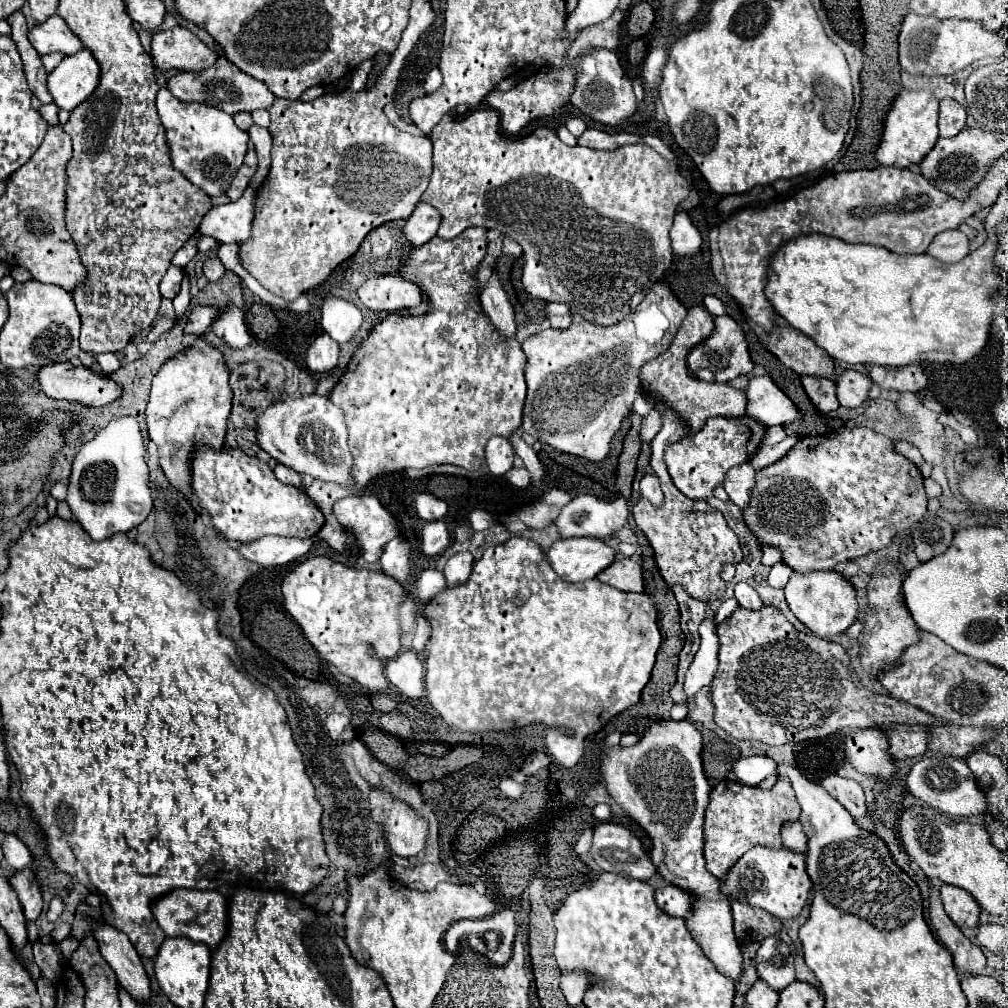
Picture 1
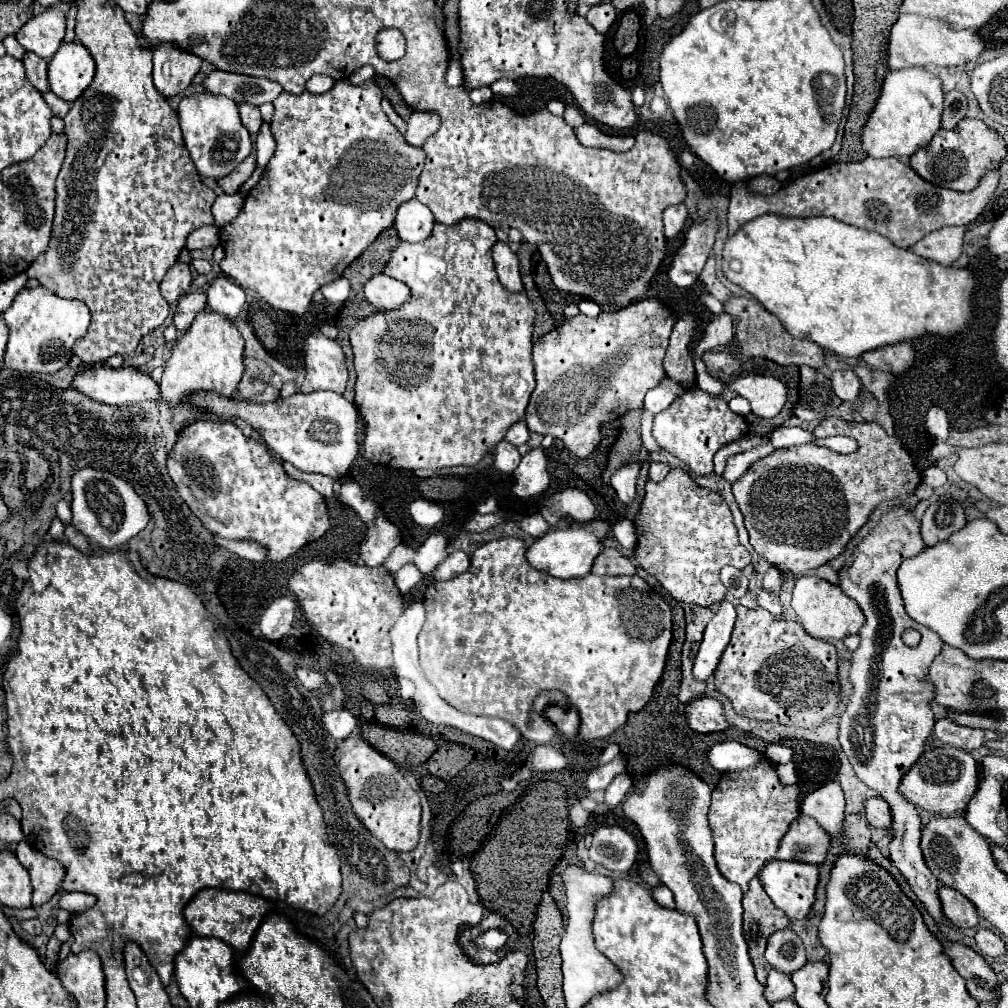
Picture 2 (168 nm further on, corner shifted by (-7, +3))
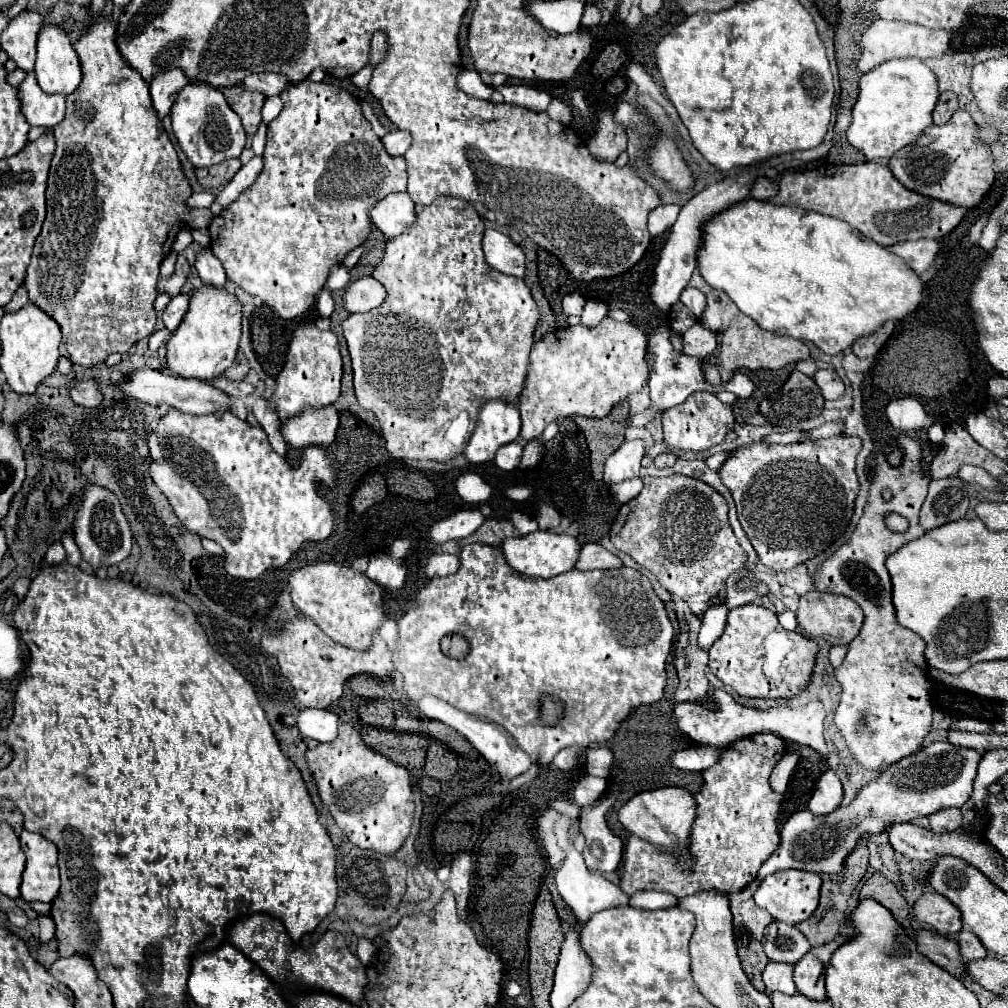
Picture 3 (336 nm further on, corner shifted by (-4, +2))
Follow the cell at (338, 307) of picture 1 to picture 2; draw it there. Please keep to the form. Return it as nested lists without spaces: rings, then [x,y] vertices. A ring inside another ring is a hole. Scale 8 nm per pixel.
[[[338,278],[326,286],[322,286],[322,294],[326,296],[326,300],[330,300],[330,304],[334,306],[334,310],[338,312],[342,308],[342,304],[346,302],[350,292],[350,284],[344,278]]]

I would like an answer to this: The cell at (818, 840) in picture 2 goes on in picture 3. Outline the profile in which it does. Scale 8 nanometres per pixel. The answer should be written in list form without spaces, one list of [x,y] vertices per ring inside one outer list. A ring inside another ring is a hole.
[[[947,741],[931,743],[883,771],[877,779],[873,779],[859,791],[857,799],[853,799],[851,805],[839,807],[823,817],[817,817],[807,809],[793,813],[781,829],[781,843],[777,851],[761,865],[759,879],[765,879],[767,875],[783,869],[839,873],[845,857],[855,847],[855,841],[859,837],[881,833],[891,823],[913,821],[915,817],[927,817],[941,809],[965,805],[973,791],[979,761],[981,753],[975,749],[955,747]]]

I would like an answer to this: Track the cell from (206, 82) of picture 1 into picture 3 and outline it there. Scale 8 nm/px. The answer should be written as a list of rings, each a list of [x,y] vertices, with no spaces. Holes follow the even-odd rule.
[[[259,73],[259,75],[249,75],[239,87],[245,91],[259,91],[265,97],[273,97],[287,87],[287,79],[277,73]]]

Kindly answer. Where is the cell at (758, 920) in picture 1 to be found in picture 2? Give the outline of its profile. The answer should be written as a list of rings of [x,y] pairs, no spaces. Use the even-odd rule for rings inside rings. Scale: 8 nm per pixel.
[[[758,876],[750,880],[750,890],[742,898],[742,906],[744,906],[744,938],[750,948],[756,978],[760,984],[766,984],[766,976],[772,970],[772,966],[764,958],[766,940],[774,930],[786,928],[790,920],[772,904]]]

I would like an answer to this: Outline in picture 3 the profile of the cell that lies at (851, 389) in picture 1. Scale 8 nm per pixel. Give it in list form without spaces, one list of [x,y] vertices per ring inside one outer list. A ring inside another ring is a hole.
[[[821,369],[821,371],[815,373],[813,379],[819,385],[819,389],[821,389],[821,393],[823,393],[825,399],[839,399],[839,397],[843,397],[845,385],[843,385],[841,377],[835,371]]]

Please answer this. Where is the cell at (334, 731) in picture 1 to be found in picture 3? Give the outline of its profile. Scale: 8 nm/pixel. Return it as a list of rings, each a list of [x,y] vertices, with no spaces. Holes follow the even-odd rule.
[[[305,709],[297,719],[289,717],[289,723],[295,723],[305,737],[319,743],[329,743],[339,733],[339,717],[327,709]]]

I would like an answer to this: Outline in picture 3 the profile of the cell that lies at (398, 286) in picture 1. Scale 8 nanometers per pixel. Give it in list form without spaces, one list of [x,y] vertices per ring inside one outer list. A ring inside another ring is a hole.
[[[363,277],[353,281],[343,295],[345,301],[345,309],[349,313],[359,313],[359,311],[371,311],[375,307],[379,307],[387,297],[385,287],[375,281],[373,277]]]

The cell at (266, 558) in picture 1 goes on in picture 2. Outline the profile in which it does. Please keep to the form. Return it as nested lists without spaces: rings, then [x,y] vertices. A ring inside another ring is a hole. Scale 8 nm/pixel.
[[[216,538],[216,544],[220,548],[226,548],[234,554],[238,554],[244,560],[250,562],[264,562],[264,548],[260,548],[260,544],[252,544],[252,542],[236,542],[236,540],[224,540],[224,538]]]

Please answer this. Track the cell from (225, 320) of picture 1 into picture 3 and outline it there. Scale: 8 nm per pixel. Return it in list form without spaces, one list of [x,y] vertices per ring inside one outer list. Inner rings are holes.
[[[205,249],[203,253],[199,253],[195,267],[197,267],[197,271],[199,271],[199,277],[201,277],[203,285],[225,289],[225,285],[227,285],[225,271],[223,271],[223,267],[221,267],[221,261],[219,261],[213,253],[209,253],[207,249]]]

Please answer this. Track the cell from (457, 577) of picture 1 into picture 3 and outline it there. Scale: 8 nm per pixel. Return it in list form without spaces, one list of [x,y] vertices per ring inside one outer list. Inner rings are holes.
[[[433,553],[427,561],[427,567],[425,567],[425,573],[427,577],[447,577],[447,575],[453,575],[457,573],[457,569],[461,567],[459,563],[459,557],[455,555],[447,555],[447,553]]]

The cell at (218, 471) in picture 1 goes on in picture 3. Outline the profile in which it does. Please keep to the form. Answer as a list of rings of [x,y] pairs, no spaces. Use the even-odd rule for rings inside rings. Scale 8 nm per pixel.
[[[177,409],[159,419],[159,425],[149,433],[151,451],[151,477],[173,505],[179,521],[193,529],[199,537],[213,539],[225,549],[229,573],[239,579],[257,579],[271,567],[285,565],[305,541],[325,541],[333,531],[331,507],[319,497],[318,487],[335,487],[337,467],[347,459],[347,445],[331,449],[312,445],[303,450],[299,467],[291,467],[279,457],[261,427],[251,427],[233,413],[215,415],[187,415]]]

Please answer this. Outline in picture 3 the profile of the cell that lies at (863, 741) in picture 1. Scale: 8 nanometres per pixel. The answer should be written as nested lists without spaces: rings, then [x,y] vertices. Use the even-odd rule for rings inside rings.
[[[901,437],[899,447],[905,457],[899,467],[891,467],[885,455],[877,457],[875,479],[871,483],[869,499],[863,517],[851,535],[829,559],[825,559],[815,573],[815,589],[827,593],[841,593],[853,599],[865,613],[859,635],[849,643],[849,651],[835,677],[843,687],[841,703],[835,711],[835,725],[839,727],[853,759],[865,767],[883,773],[889,765],[897,763],[921,749],[923,739],[931,731],[931,681],[925,675],[925,641],[911,629],[897,625],[893,609],[891,579],[885,567],[887,557],[901,549],[907,541],[921,537],[925,531],[919,525],[919,509],[927,497],[929,479],[921,473],[919,457],[921,449],[911,437]],[[883,491],[891,493],[891,499],[883,499]],[[895,511],[909,521],[905,533],[893,533],[885,527],[885,513]]]

